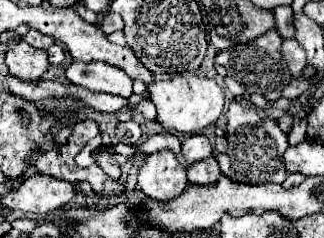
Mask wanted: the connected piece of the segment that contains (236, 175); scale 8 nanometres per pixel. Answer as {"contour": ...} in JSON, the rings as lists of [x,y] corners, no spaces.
{"contour":[[[233,99],[227,107],[227,151],[217,153],[215,159],[221,167],[221,173],[235,183],[283,183],[287,177],[283,153],[289,147],[287,135],[279,129],[275,117],[261,117],[253,107],[247,107]]]}

